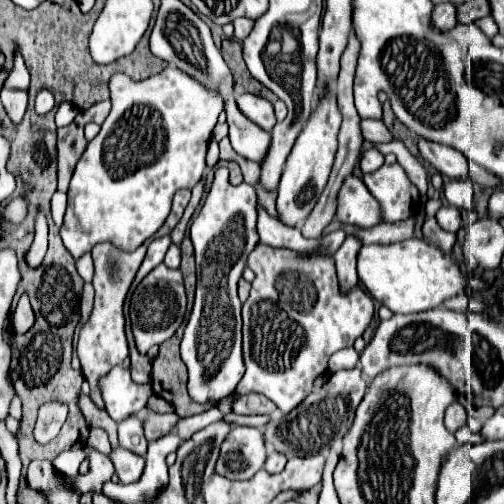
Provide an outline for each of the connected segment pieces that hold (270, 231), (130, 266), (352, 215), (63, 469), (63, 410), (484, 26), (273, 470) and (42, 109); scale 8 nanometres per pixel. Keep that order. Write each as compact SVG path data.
M257 204L257 234L261 244L273 246L273 248L311 250L319 246L319 240L305 240L297 228L293 230L293 228L287 228L285 224L279 224L279 220L267 214L267 210L259 204Z
M97 244L93 254L95 274L93 274L93 286L95 286L95 304L93 312L87 320L87 324L79 332L77 342L77 356L81 362L81 370L87 378L87 382L97 390L95 378L107 374L113 366L121 364L127 356L127 340L125 340L125 320L123 320L123 300L129 292L129 286L135 278L135 272L139 264L143 262L143 256L147 252L147 244L141 244L135 252L119 252L117 248L111 248L111 244Z
M355 174L347 176L339 188L335 220L361 228L371 228L383 220L379 216L379 204L375 204L371 192L367 192L363 180Z
M86 446L77 449L72 448L67 451L63 451L53 460L53 466L55 470L64 476L74 476L78 474L79 464L87 460Z
M47 402L39 408L39 414L37 414L37 422L35 422L35 428L33 428L33 438L41 444L45 442L51 442L63 422L65 422L65 416L67 416L67 406L65 404L59 404L59 402Z
M485 16L485 18L479 18L479 20L475 20L473 24L477 24L489 38L493 38L495 34L497 34L497 24L491 20L491 16Z
M269 452L269 454L267 454L267 462L265 462L265 470L267 470L269 474L279 474L279 472L285 468L285 462L287 462L287 458L285 458L283 454L279 454L279 452Z
M41 90L41 92L37 94L37 98L35 98L35 112L37 112L39 116L45 116L47 112L53 110L53 104L55 104L53 94L51 94L49 90Z

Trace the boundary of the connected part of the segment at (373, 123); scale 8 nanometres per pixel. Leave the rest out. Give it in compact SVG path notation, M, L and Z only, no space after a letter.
M361 118L359 126L361 126L363 138L369 140L369 142L389 142L389 140L393 140L393 136L387 132L387 128L385 128L385 124L381 120Z

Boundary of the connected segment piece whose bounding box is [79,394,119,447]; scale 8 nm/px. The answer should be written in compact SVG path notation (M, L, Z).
M81 394L81 398L79 398L79 406L81 406L81 410L83 410L83 416L85 416L87 424L89 424L89 426L101 426L101 428L105 428L105 430L109 432L112 447L119 446L118 424L109 418L107 414L103 414L99 406L91 404L91 398L85 396L85 394Z

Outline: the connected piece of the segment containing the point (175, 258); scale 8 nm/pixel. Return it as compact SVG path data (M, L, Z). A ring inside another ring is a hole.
M171 244L169 250L167 250L167 254L165 254L165 260L163 260L163 262L165 262L169 268L179 268L179 260L181 260L181 250L179 250L179 246Z

